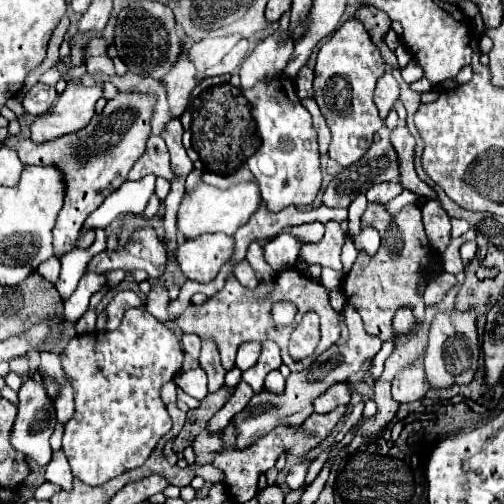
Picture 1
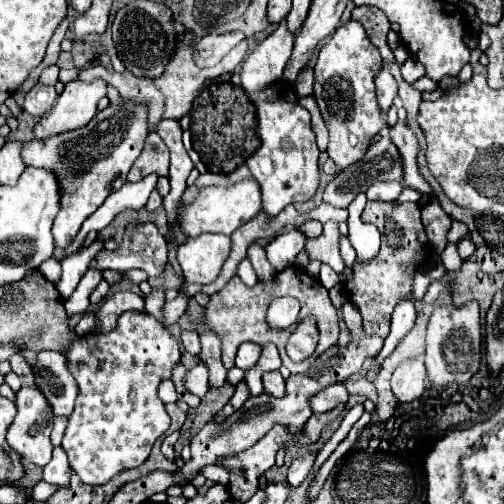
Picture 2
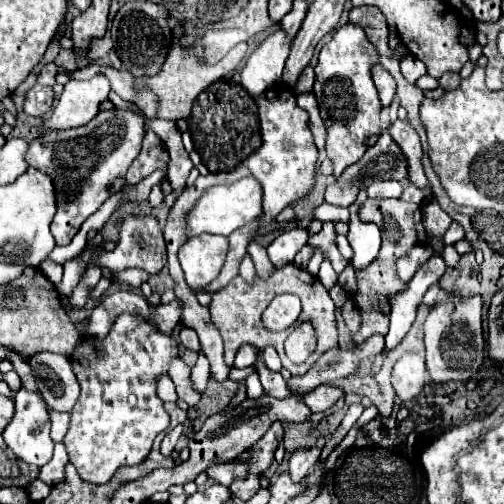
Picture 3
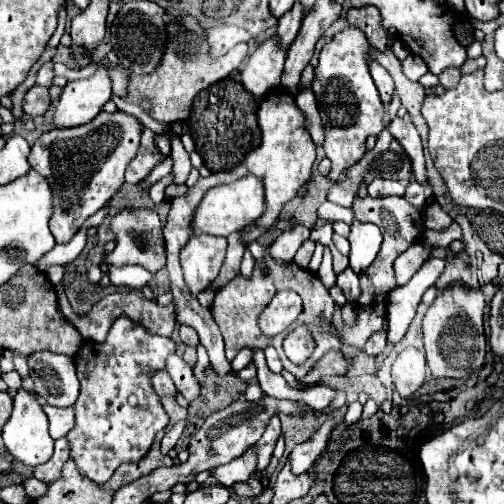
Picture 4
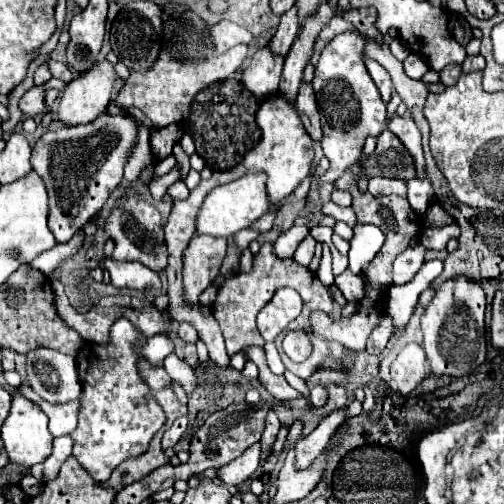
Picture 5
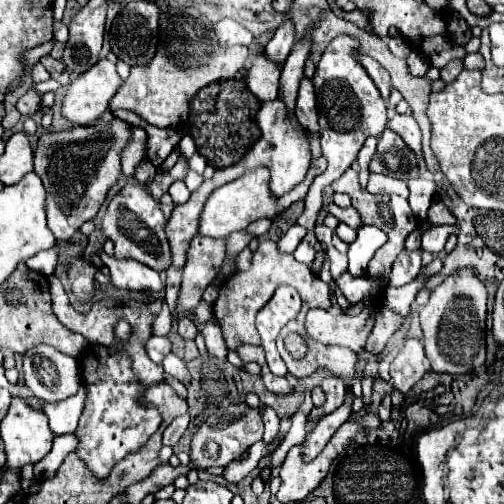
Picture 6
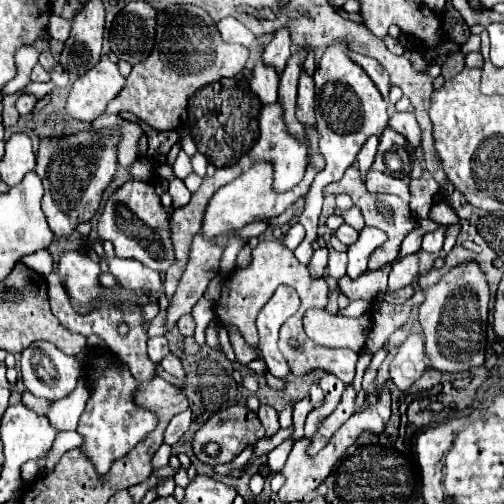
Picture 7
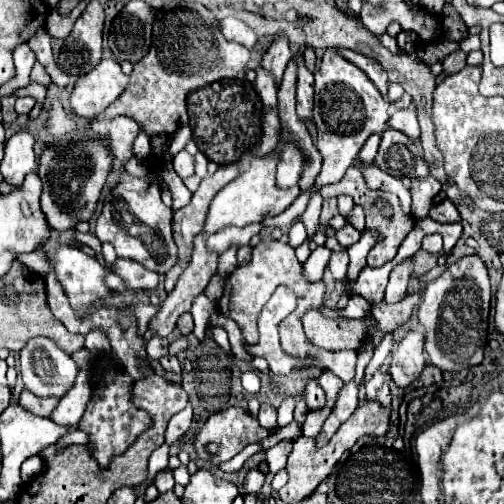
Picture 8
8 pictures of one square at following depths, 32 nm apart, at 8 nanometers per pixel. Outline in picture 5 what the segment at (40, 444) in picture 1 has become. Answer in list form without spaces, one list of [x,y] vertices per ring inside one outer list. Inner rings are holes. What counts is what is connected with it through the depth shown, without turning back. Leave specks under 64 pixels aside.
[[[16,394],[12,398],[10,414],[2,424],[2,440],[4,440],[6,452],[8,452],[8,458],[12,464],[30,466],[30,464],[42,462],[52,452],[52,440],[54,438],[48,430],[48,416],[32,400]]]

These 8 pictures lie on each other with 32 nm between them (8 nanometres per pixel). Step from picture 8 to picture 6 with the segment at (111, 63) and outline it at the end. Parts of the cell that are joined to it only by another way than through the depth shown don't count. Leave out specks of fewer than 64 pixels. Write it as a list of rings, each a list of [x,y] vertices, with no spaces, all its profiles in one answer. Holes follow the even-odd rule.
[[[102,58],[70,84],[62,104],[62,116],[74,124],[92,124],[106,112],[110,98],[122,84],[124,80],[116,72],[116,64]]]

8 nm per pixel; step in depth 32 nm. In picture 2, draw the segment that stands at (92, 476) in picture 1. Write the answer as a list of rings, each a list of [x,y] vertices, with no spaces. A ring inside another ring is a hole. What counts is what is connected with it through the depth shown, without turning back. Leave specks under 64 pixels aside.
[[[124,312],[116,328],[104,336],[86,334],[76,338],[72,348],[66,354],[70,372],[78,382],[78,398],[74,412],[68,420],[68,428],[62,440],[62,446],[68,454],[70,466],[86,484],[106,484],[118,472],[126,468],[140,466],[158,436],[162,436],[170,426],[170,416],[164,410],[162,400],[158,398],[158,384],[164,378],[170,378],[172,366],[180,360],[180,342],[162,328],[162,324],[150,314],[142,312]]]

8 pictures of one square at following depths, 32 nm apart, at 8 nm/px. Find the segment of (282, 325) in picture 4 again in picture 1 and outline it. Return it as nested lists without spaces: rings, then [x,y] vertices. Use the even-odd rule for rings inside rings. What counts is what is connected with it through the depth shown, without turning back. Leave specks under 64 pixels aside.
[[[282,300],[272,306],[272,320],[276,324],[290,324],[296,318],[296,306],[290,304],[290,300]]]

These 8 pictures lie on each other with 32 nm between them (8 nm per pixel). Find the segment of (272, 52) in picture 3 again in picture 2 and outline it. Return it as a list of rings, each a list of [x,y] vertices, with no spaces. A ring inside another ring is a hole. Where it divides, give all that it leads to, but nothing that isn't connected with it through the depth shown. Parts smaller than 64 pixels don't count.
[[[284,20],[264,42],[260,42],[242,64],[242,86],[246,92],[260,92],[282,80],[282,70],[290,58],[294,36],[286,32]]]

